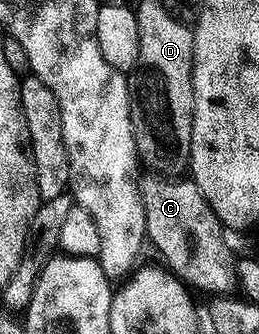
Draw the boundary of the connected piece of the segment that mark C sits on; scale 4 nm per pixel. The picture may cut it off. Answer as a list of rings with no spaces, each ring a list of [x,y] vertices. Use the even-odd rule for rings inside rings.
[[[151,179],[143,181],[141,192],[143,206],[145,207],[145,227],[147,228],[147,241],[163,256],[162,264],[174,273],[184,285],[192,290],[207,293],[206,295],[231,295],[236,292],[239,280],[235,263],[236,254],[231,254],[231,245],[227,242],[228,234],[225,227],[217,219],[213,207],[201,195],[201,191],[190,179]]]

